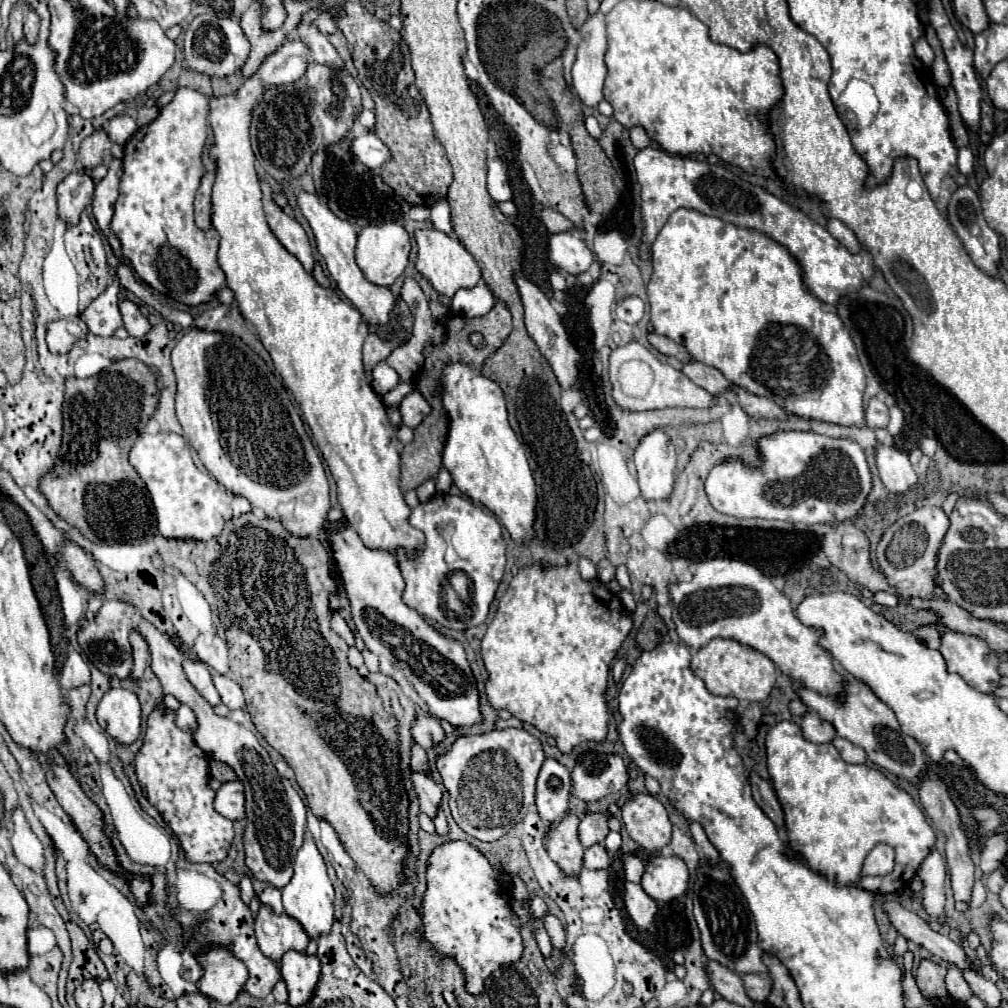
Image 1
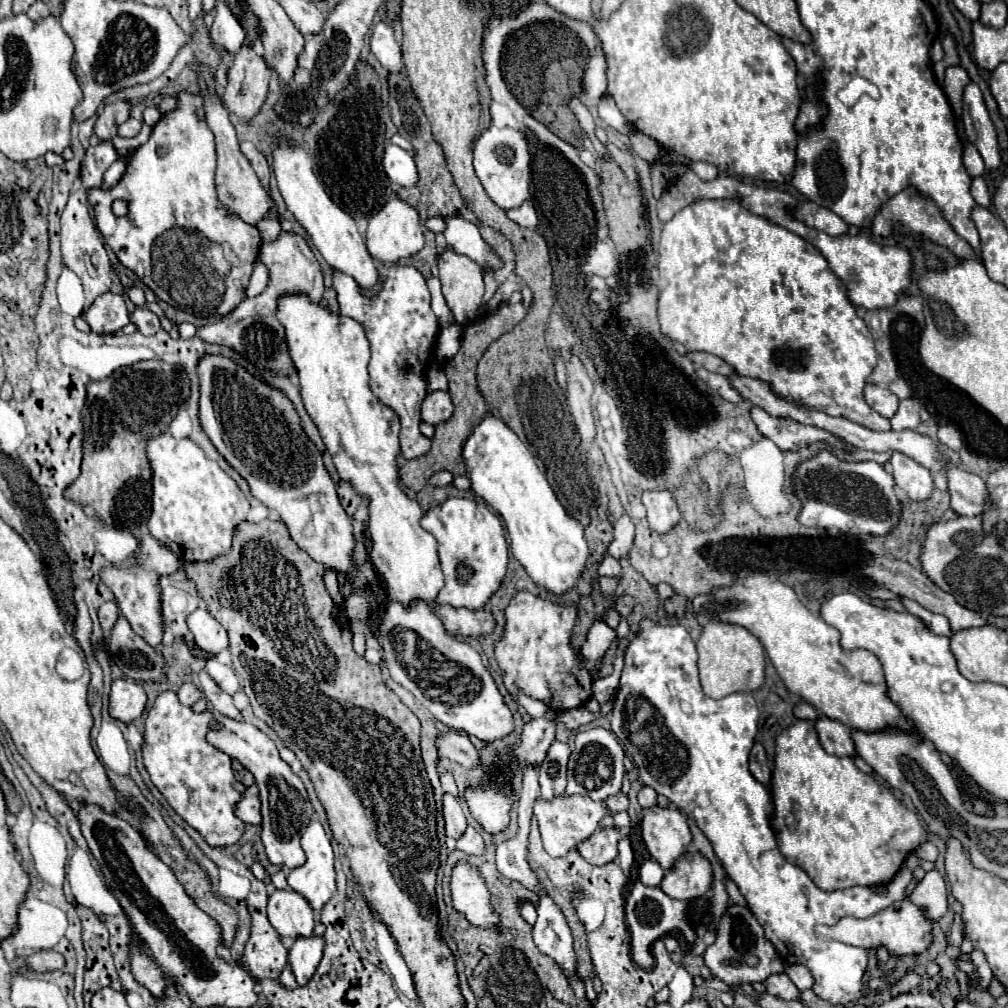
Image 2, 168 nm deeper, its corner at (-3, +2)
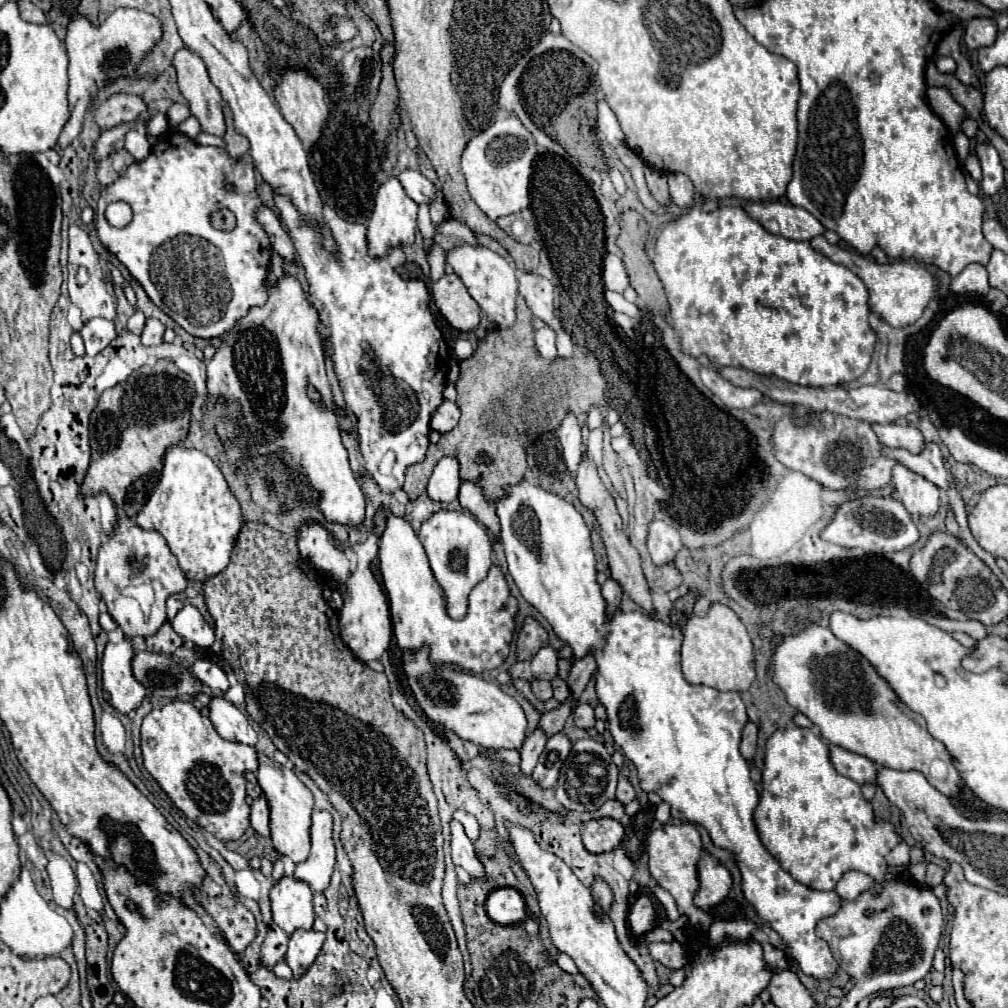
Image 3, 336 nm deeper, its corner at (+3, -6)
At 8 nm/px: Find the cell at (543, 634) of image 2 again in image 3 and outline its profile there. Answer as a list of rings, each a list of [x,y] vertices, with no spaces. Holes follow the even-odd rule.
[[[526,617],[516,639],[516,661],[530,661],[546,643],[546,629],[534,617]]]

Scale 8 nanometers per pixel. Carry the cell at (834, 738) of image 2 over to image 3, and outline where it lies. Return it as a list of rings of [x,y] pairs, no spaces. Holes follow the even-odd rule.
[[[830,745],[830,759],[832,759],[832,765],[836,767],[836,771],[840,775],[850,777],[860,785],[864,781],[874,783],[874,779],[876,779],[876,765],[864,755],[846,751],[838,745]]]

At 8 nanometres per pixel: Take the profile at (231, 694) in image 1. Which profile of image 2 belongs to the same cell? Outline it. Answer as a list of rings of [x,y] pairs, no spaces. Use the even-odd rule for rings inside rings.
[[[216,657],[206,661],[206,671],[208,675],[230,695],[234,695],[240,689],[240,677],[224,663],[220,663]]]

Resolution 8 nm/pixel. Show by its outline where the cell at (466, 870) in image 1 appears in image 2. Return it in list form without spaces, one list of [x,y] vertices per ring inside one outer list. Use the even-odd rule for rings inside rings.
[[[458,863],[452,871],[452,903],[454,907],[476,927],[492,927],[498,923],[498,915],[490,903],[490,891],[480,879],[476,867]]]

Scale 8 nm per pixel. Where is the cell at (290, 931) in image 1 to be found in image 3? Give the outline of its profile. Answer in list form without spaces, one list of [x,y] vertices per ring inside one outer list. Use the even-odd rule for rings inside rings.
[[[282,877],[270,889],[272,919],[278,927],[292,935],[296,929],[312,929],[314,909],[312,909],[312,891],[304,881],[294,877]]]

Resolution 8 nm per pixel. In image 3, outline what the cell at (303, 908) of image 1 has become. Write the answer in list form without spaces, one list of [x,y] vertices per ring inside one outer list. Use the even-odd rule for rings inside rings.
[[[326,811],[312,813],[310,829],[310,857],[304,863],[298,863],[294,869],[294,879],[302,879],[310,885],[312,893],[322,893],[334,871],[334,841],[332,841],[332,817]]]

